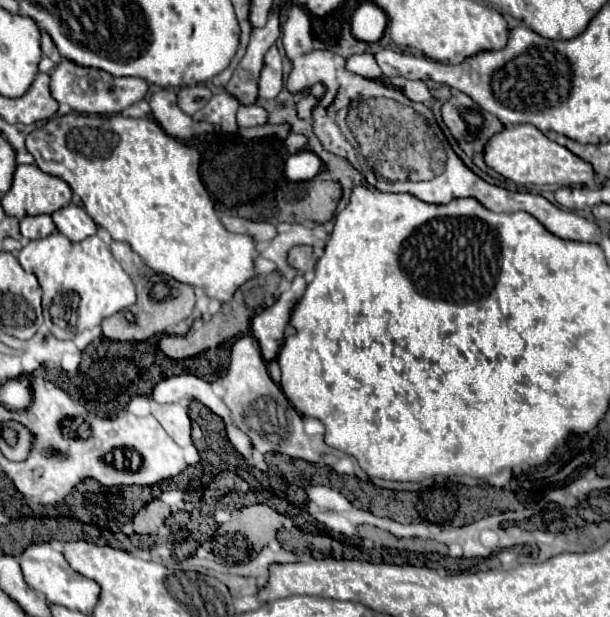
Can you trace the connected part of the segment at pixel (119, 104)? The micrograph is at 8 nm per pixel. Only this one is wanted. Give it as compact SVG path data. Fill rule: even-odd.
M62 60L50 74L50 94L54 100L68 104L76 112L84 114L118 114L134 102L142 100L148 92L148 84L140 78L116 78L98 68L78 66L70 60Z

